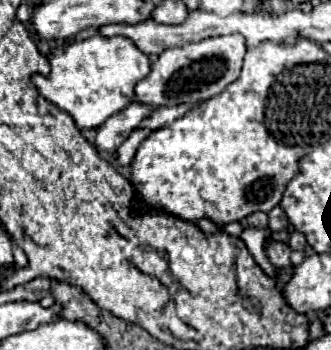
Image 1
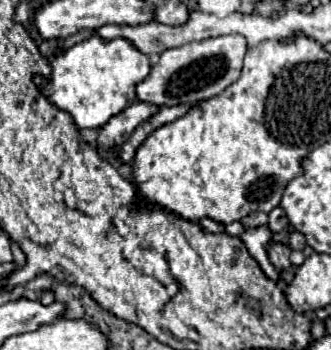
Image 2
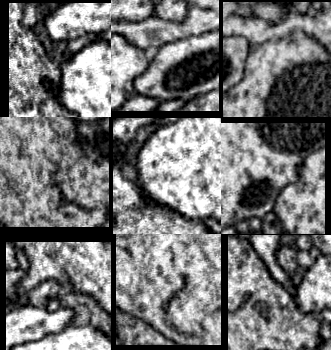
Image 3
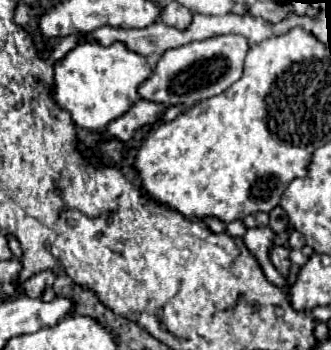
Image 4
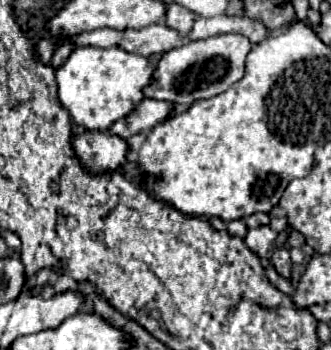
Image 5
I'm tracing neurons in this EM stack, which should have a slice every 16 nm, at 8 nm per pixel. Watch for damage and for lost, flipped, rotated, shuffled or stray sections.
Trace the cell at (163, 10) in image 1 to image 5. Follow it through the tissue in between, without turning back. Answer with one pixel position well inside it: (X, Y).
(177, 17)

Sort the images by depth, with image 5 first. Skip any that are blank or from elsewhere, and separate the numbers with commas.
5, 4, 3, 2, 1

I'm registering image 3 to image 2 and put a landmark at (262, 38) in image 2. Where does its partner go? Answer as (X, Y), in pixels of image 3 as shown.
(264, 40)

